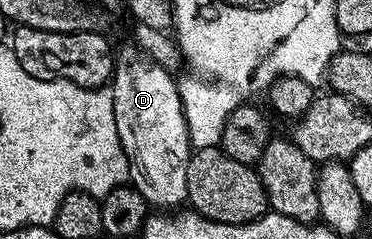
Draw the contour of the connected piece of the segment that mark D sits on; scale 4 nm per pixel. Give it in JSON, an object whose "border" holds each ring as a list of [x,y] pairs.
{"border":[[[137,45],[129,46],[122,52],[120,50],[117,52],[112,76],[116,133],[130,168],[129,182],[145,197],[151,208],[178,209],[187,202],[188,177],[186,174],[192,154],[190,134],[184,117],[178,84],[175,76],[165,71],[156,61],[152,61],[150,55],[146,55]]]}

